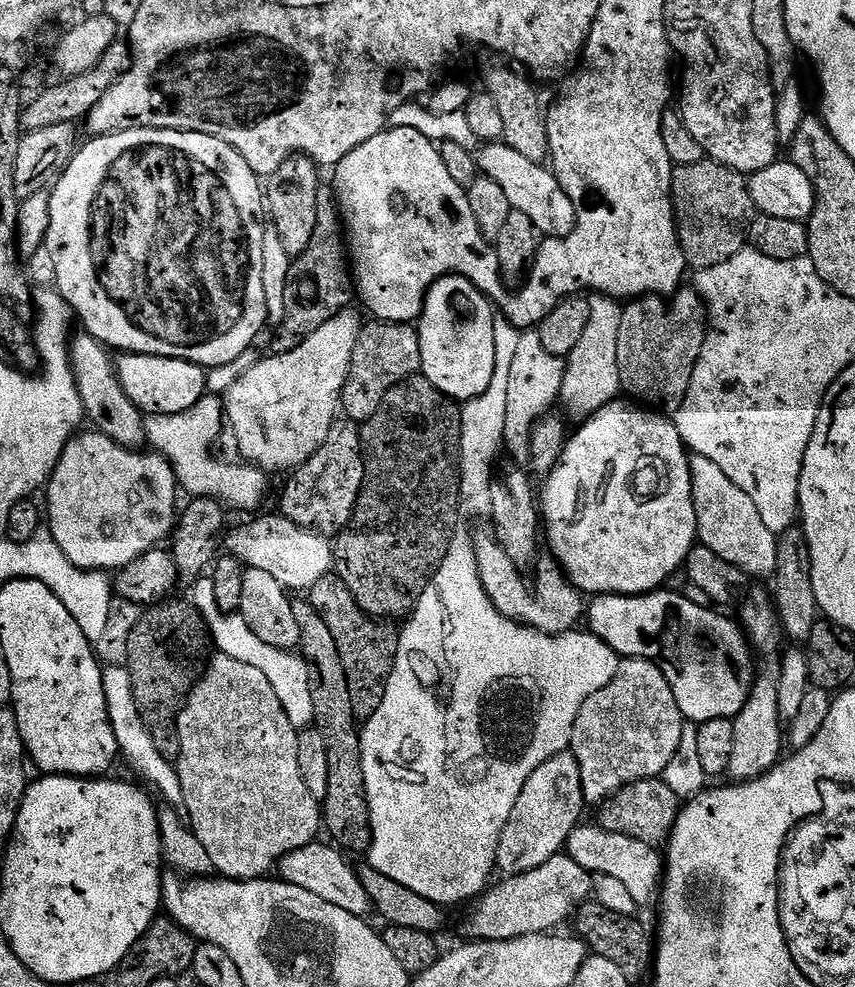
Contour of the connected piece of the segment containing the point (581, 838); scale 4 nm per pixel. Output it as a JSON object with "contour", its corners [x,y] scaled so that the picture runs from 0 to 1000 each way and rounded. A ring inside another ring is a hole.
{"contour":[[[676,837],[667,845],[662,856],[662,866],[671,869],[681,881],[697,888],[723,890],[732,902],[737,902],[737,910],[742,910],[745,918],[753,918],[768,911],[770,901],[774,896],[774,867],[766,858],[756,853],[746,853],[746,849],[732,849],[732,845],[710,843],[708,839]]]}

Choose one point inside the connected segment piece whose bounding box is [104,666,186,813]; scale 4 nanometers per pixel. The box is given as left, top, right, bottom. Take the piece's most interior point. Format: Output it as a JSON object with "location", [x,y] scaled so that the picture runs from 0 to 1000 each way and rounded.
{"location":[160,758]}

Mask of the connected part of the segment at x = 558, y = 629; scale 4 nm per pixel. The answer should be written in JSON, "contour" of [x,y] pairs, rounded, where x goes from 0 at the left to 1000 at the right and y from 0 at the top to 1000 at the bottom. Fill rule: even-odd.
{"contour":[[[570,538],[556,540],[554,554],[561,568],[561,589],[570,598],[571,605],[580,612],[581,618],[589,621],[605,632],[612,632],[615,636],[625,636],[629,640],[637,640],[640,644],[655,644],[660,640],[670,639],[674,632],[684,627],[684,605],[670,596],[660,576],[650,570],[649,566],[633,566],[627,580],[627,600],[612,588],[609,576],[592,565],[592,557],[582,550],[579,543]],[[636,567],[636,568],[635,568]],[[632,575],[632,576],[630,576]]]}

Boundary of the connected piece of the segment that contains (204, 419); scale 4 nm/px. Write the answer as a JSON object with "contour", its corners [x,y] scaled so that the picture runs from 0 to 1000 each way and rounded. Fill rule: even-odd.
{"contour":[[[240,399],[233,407],[222,411],[222,415],[213,415],[213,419],[173,421],[168,428],[168,435],[173,440],[172,449],[177,457],[199,468],[199,472],[206,478],[207,491],[214,497],[216,494],[222,501],[221,504],[256,507],[268,516],[295,519],[290,521],[303,520],[304,510],[313,498],[315,479],[289,468],[265,470],[262,466],[251,466],[248,463],[248,449],[251,448],[257,433],[261,435],[263,430],[261,404],[256,400],[253,402]]]}

